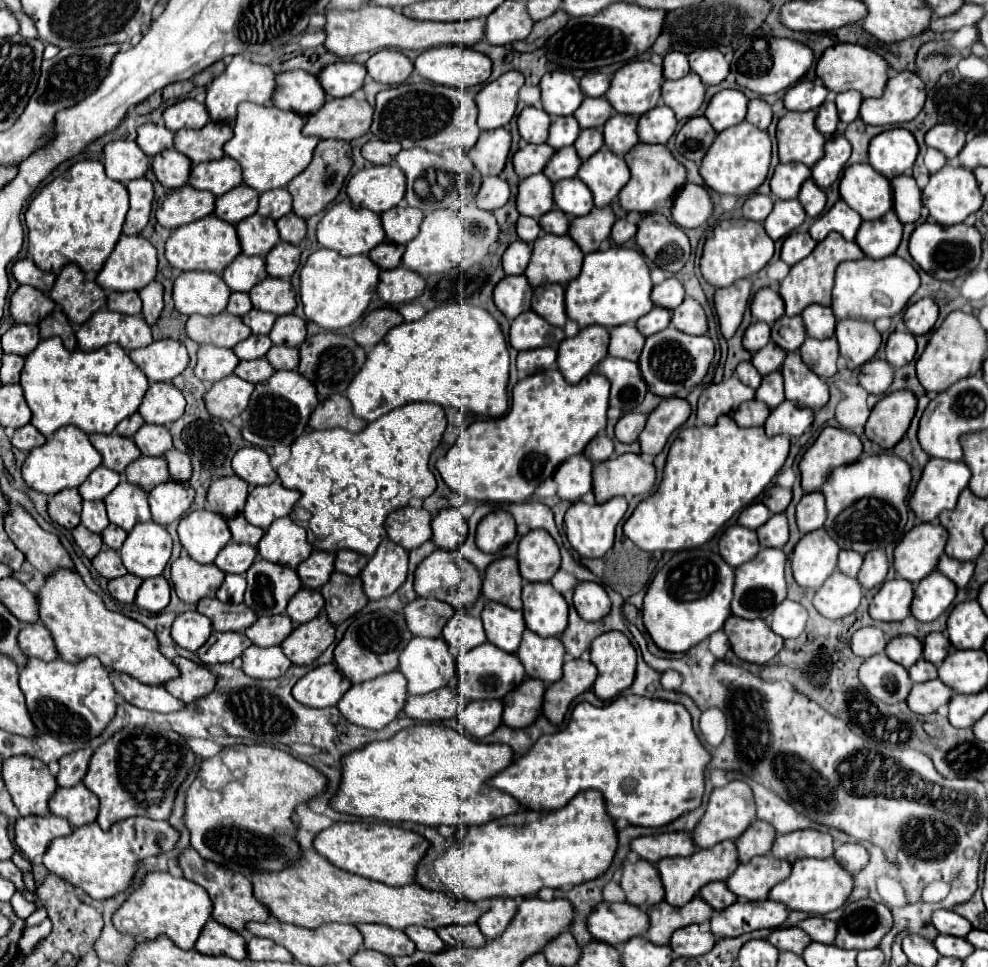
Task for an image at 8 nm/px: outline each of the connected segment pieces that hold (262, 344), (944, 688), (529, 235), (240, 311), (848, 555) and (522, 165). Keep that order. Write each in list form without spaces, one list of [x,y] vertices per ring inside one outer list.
[[[250,335],[234,347],[234,353],[238,359],[260,359],[268,353],[270,347],[272,341],[268,335]]]
[[[940,679],[926,681],[926,683],[914,683],[906,703],[914,713],[928,715],[928,713],[934,713],[940,705],[946,705],[952,693],[954,691],[948,689],[948,685],[944,685]]]
[[[520,217],[518,223],[516,223],[516,229],[518,229],[518,237],[526,243],[532,243],[538,235],[540,235],[540,225],[536,219],[532,217]]]
[[[232,293],[232,295],[230,295],[228,309],[226,309],[228,313],[242,317],[242,315],[244,315],[244,313],[248,313],[250,309],[252,309],[252,303],[250,303],[248,293]]]
[[[840,551],[836,567],[838,567],[838,571],[842,571],[848,577],[856,577],[862,567],[862,555],[856,551]]]
[[[542,143],[542,145],[526,145],[526,147],[518,149],[514,153],[514,157],[512,157],[516,175],[520,179],[524,179],[524,177],[530,177],[534,173],[540,173],[546,167],[552,153],[554,153],[554,149],[550,145],[546,145],[546,143]]]

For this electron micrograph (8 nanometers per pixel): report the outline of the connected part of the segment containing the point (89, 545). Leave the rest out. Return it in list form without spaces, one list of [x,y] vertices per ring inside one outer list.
[[[78,525],[78,527],[72,531],[72,537],[74,537],[76,545],[82,549],[82,553],[84,553],[88,559],[92,559],[92,557],[104,547],[102,537],[96,535],[96,533],[92,533],[92,531],[88,531],[84,525]]]

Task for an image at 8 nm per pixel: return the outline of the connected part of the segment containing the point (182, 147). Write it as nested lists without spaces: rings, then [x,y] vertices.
[[[206,123],[202,129],[180,129],[174,133],[174,147],[188,155],[188,159],[198,165],[202,161],[222,159],[224,143],[232,139],[232,127],[228,123]]]

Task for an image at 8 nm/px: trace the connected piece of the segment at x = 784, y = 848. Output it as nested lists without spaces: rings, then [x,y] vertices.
[[[792,831],[786,835],[776,832],[776,841],[772,847],[772,855],[786,861],[798,861],[804,857],[826,859],[834,853],[834,839],[830,833],[822,831]]]

